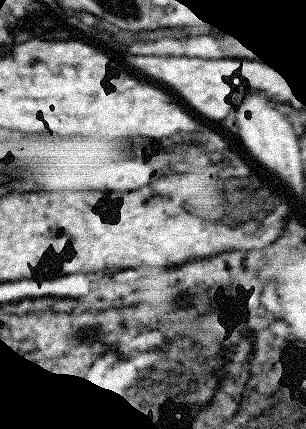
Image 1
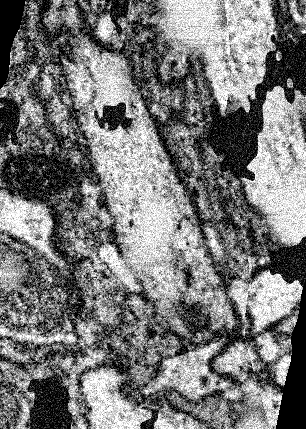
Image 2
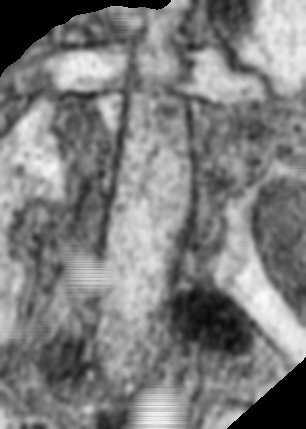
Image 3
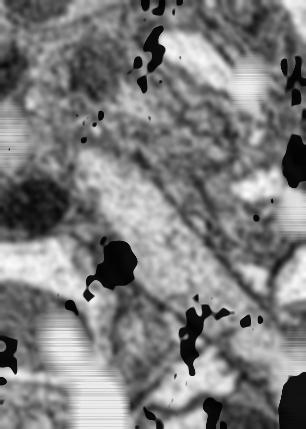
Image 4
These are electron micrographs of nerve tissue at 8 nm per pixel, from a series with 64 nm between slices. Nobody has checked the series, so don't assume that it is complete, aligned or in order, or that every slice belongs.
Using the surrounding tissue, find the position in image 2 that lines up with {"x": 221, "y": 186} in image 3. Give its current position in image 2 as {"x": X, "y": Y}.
{"x": 112, "y": 292}

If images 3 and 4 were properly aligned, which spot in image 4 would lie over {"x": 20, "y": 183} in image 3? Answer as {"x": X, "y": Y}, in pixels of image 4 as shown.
{"x": 255, "y": 158}

